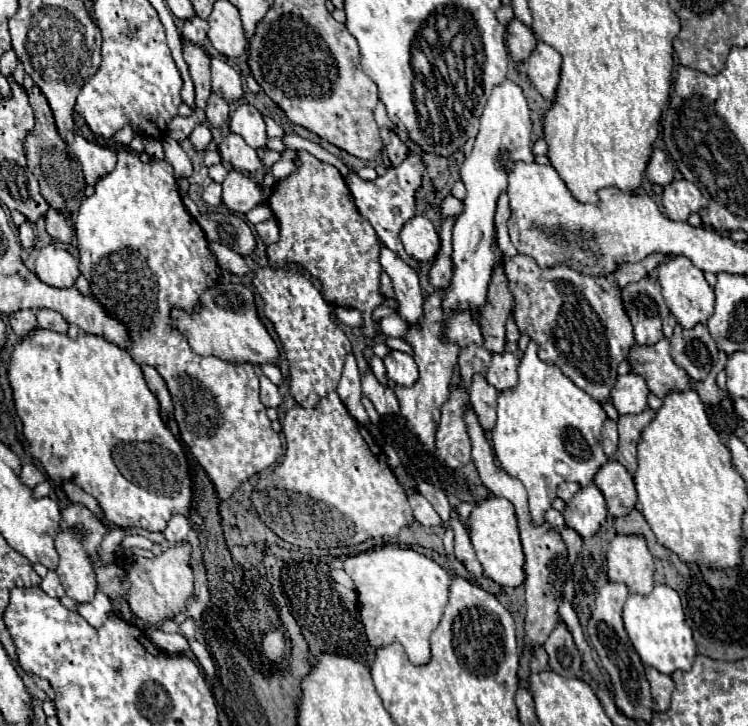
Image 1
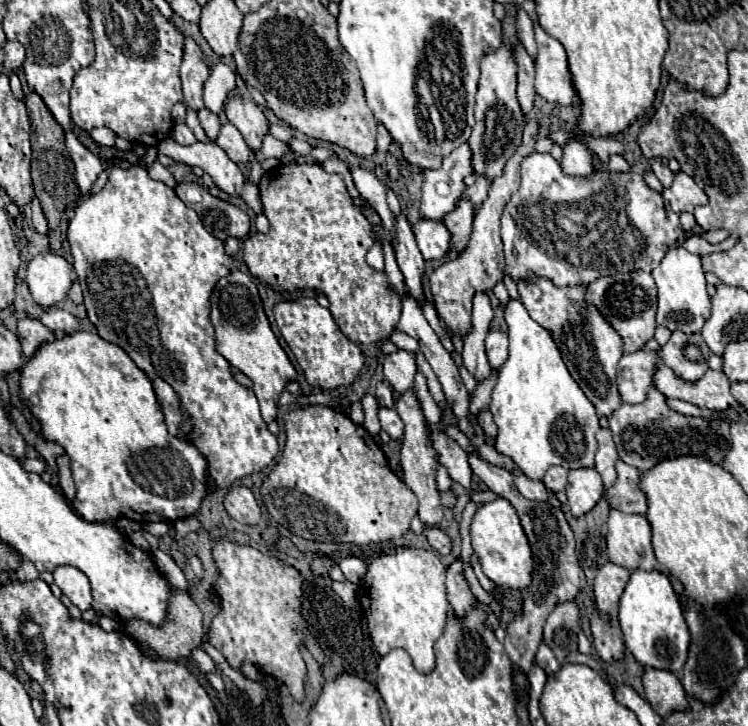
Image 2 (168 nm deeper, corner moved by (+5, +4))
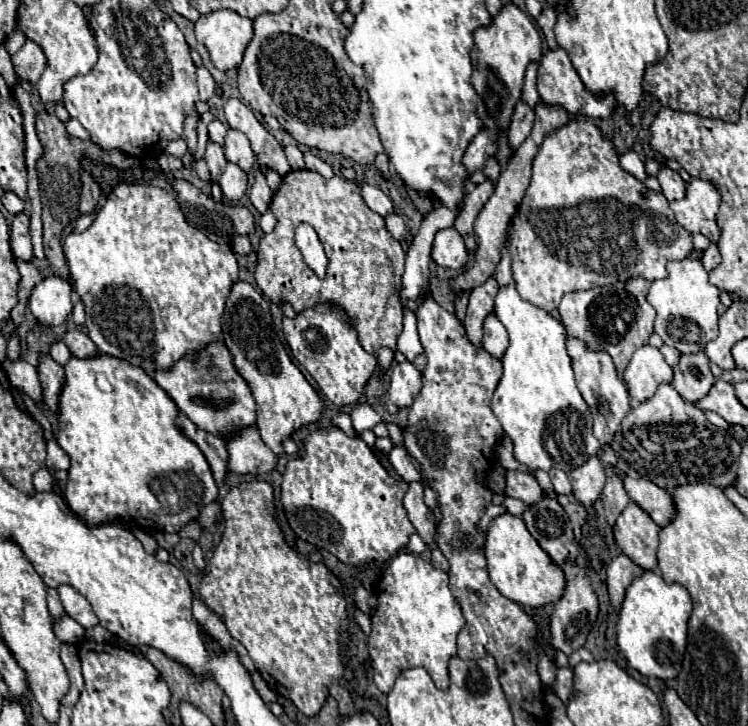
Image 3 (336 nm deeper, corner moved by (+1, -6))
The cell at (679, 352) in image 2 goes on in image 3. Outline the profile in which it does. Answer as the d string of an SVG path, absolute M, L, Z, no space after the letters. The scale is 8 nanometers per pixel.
M704 351L692 355L680 355L678 365L674 365L672 369L674 369L672 387L686 401L702 399L716 381L710 371L710 359L706 357Z

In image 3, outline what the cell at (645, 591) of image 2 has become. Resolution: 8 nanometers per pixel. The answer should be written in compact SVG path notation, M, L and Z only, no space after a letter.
M644 571L626 589L616 623L618 647L624 653L626 661L644 677L676 679L682 669L682 659L686 651L686 629L690 613L692 601L682 585L668 585L658 573Z

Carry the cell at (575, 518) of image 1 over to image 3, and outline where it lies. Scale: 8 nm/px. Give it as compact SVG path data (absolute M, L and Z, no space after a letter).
M592 457L582 467L570 471L570 483L576 501L586 509L592 507L600 499L600 493L606 483L606 475L600 459Z

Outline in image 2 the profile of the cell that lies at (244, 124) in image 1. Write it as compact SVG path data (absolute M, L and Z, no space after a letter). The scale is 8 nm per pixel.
M230 97L224 105L228 121L242 133L248 147L258 151L262 145L264 135L268 133L268 119L258 109L254 101L246 101L240 97Z

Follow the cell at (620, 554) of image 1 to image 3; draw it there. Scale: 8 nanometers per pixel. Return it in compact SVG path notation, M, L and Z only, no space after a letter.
M628 503L612 529L620 551L638 563L638 567L646 571L654 571L658 567L656 549L660 527L638 505Z

